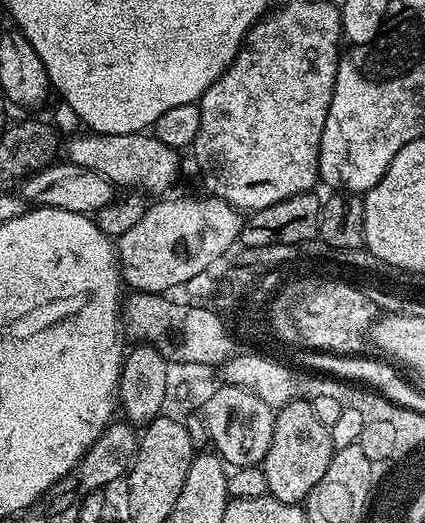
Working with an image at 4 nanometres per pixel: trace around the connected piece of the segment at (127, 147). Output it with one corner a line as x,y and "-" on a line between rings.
145,132
138,134
82,133
73,137
68,144
66,141
65,156
68,161
84,167
90,173
101,175
112,185
127,186
123,188
161,192
174,184
179,172
180,155
170,146
157,141
154,135

